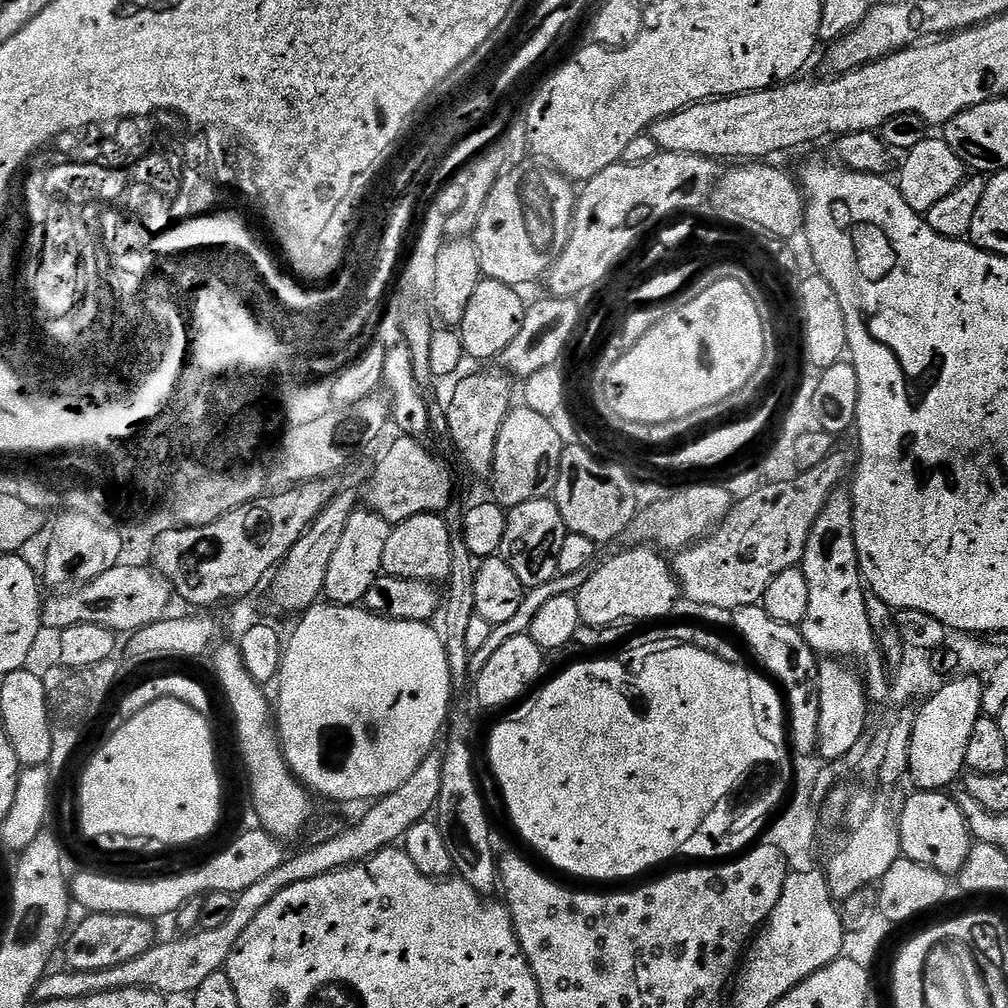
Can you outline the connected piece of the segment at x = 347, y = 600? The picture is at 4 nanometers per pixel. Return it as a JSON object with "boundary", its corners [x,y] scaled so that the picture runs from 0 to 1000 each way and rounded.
{"boundary":[[[354,506],[349,509],[347,518],[343,518],[343,530],[339,530],[339,538],[335,538],[335,546],[331,546],[331,554],[327,554],[327,565],[323,565],[321,591],[330,599],[353,601],[360,596],[361,590],[371,581],[371,577],[379,570],[379,550],[383,547],[383,537],[387,535],[390,521],[383,518],[368,506]]]}

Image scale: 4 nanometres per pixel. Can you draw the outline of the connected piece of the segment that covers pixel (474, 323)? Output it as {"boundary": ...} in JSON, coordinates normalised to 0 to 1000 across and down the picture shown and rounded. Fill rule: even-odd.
{"boundary":[[[477,277],[474,288],[470,288],[466,301],[462,304],[462,312],[458,312],[458,319],[454,323],[459,352],[479,359],[491,358],[498,352],[519,323],[522,299],[512,290],[515,289],[507,282]]]}

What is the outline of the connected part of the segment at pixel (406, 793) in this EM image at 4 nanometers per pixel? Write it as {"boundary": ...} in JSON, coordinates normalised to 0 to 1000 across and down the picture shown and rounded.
{"boundary":[[[437,748],[423,751],[419,760],[411,764],[407,776],[399,776],[395,784],[372,795],[366,801],[369,803],[354,817],[342,820],[334,830],[311,836],[311,841],[304,841],[292,849],[287,848],[281,857],[265,867],[264,871],[253,875],[252,879],[234,889],[232,911],[227,911],[220,919],[212,923],[198,921],[180,928],[177,931],[180,933],[167,933],[164,937],[156,935],[149,942],[145,942],[145,946],[137,946],[137,950],[129,950],[129,954],[121,954],[105,962],[49,963],[37,974],[35,991],[43,997],[59,992],[80,992],[93,986],[122,980],[147,980],[150,984],[158,984],[164,990],[193,986],[203,970],[208,970],[208,966],[219,963],[225,957],[228,946],[236,938],[240,927],[244,927],[244,919],[248,919],[265,897],[276,887],[280,887],[280,883],[292,879],[292,875],[308,875],[308,871],[319,871],[328,865],[338,865],[340,861],[363,855],[367,850],[374,849],[380,841],[396,838],[407,819],[411,819],[417,813],[426,813],[436,796],[439,754],[440,751]]]}

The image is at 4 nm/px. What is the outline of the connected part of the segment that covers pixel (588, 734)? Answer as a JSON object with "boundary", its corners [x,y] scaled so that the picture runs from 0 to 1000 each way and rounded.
{"boundary":[[[652,636],[649,637],[637,637],[625,644],[621,649],[621,657],[583,655],[580,659],[571,659],[568,663],[562,664],[557,671],[550,672],[540,684],[537,682],[523,695],[524,703],[513,714],[498,715],[484,730],[484,758],[496,777],[496,786],[500,789],[500,798],[504,801],[504,810],[508,813],[513,827],[538,852],[545,853],[556,865],[564,865],[565,868],[576,869],[579,873],[623,873],[626,869],[635,869],[638,865],[645,864],[646,861],[654,862],[659,850],[675,841],[679,833],[689,825],[690,818],[694,817],[740,764],[748,763],[749,758],[757,757],[760,753],[766,757],[766,750],[770,750],[769,742],[750,724],[738,659],[716,657],[716,653],[688,641],[656,641]]]}

